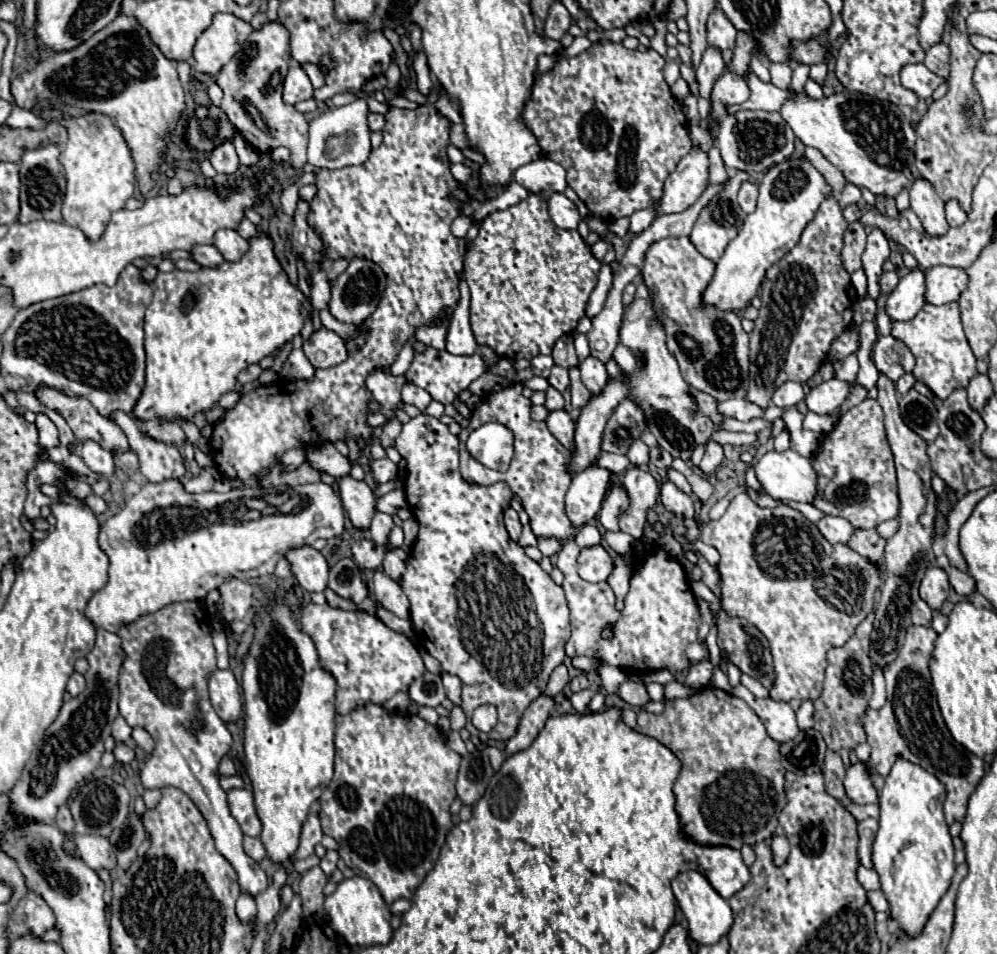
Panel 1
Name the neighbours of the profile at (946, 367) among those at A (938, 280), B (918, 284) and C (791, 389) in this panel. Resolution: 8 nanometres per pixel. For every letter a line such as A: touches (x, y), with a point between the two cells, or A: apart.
A: touches (941, 304)
B: touches (911, 317)
C: apart

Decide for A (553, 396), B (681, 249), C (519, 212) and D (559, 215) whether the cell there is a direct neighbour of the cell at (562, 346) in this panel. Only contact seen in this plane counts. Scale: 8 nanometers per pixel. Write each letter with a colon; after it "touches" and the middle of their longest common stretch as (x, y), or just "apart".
A: apart
B: apart
C: touches (558, 339)
D: apart

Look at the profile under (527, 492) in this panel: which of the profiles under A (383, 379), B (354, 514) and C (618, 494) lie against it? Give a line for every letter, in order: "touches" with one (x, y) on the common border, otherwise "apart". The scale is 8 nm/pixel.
A: apart
B: apart
C: apart

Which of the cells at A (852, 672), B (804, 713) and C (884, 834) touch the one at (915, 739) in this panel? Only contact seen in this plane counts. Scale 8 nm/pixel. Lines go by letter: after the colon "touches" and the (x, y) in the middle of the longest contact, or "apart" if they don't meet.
A: touches (863, 725)
B: apart
C: touches (930, 773)

